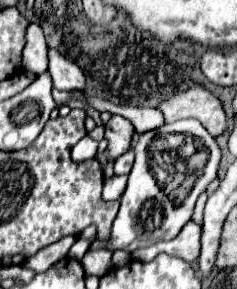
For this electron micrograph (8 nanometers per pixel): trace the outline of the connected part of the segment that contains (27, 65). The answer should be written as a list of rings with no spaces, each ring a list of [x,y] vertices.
[[[30,22],[28,28],[26,28],[26,44],[24,44],[24,50],[22,50],[22,58],[24,58],[22,68],[26,72],[32,72],[32,74],[48,70],[46,52],[48,52],[48,46],[46,46],[42,28],[36,22]]]

